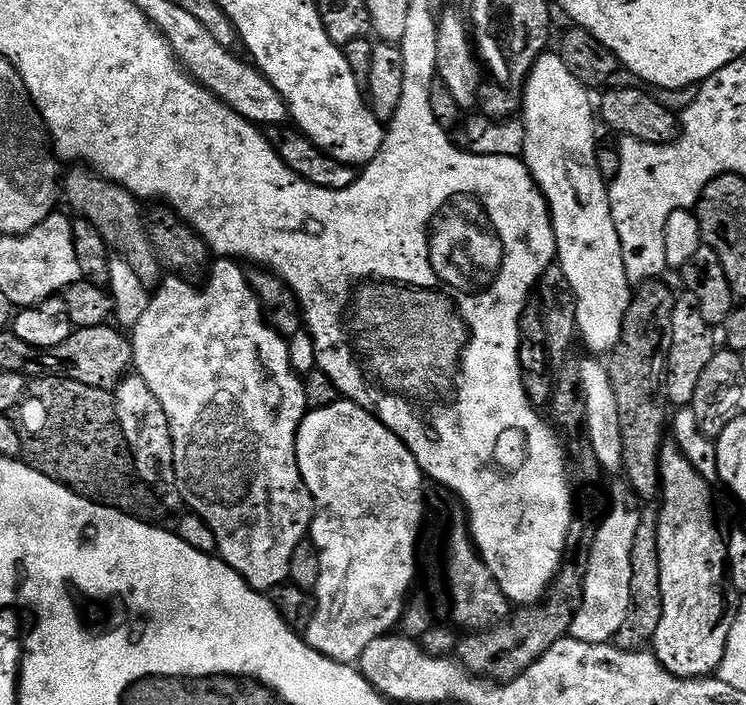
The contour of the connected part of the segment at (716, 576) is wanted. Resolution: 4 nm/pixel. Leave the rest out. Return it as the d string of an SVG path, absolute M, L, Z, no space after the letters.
M665 442L660 445L660 487L662 489L664 501L660 504L660 517L656 520L654 533L657 538L658 562L660 563L661 568L661 610L657 628L653 630L650 639L650 648L658 658L660 665L670 674L674 674L678 678L686 678L687 680L708 678L719 669L720 662L724 657L724 651L726 650L726 642L728 641L728 624L726 623L726 616L724 620L724 578L726 582L728 549L726 547L726 540L723 540L723 538L720 537L720 528L716 525L715 514L712 513L712 492L714 492L714 488L713 485L708 484L706 478L694 468L675 442Z

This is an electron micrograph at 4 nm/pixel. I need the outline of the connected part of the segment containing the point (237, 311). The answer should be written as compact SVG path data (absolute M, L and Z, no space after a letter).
M220 258L215 262L217 264L213 263L210 268L210 279L200 286L205 286L205 288L197 287L195 283L182 280L179 276L169 275L151 293L146 306L146 314L138 318L135 328L130 332L132 363L135 371L146 382L146 386L154 390L154 398L162 402L162 410L166 410L166 418L170 422L170 434L174 442L176 491L179 499L184 499L186 506L184 508L200 518L213 531L214 538L217 540L219 559L231 566L251 588L255 588L261 594L268 594L291 577L291 559L294 558L294 550L306 540L312 527L314 511L312 495L308 493L308 487L304 485L296 457L296 435L300 429L300 423L309 411L309 406L306 402L302 376L291 366L289 341L268 323L261 297L257 289L252 286L249 273L244 273L240 269L241 265L231 258Z

